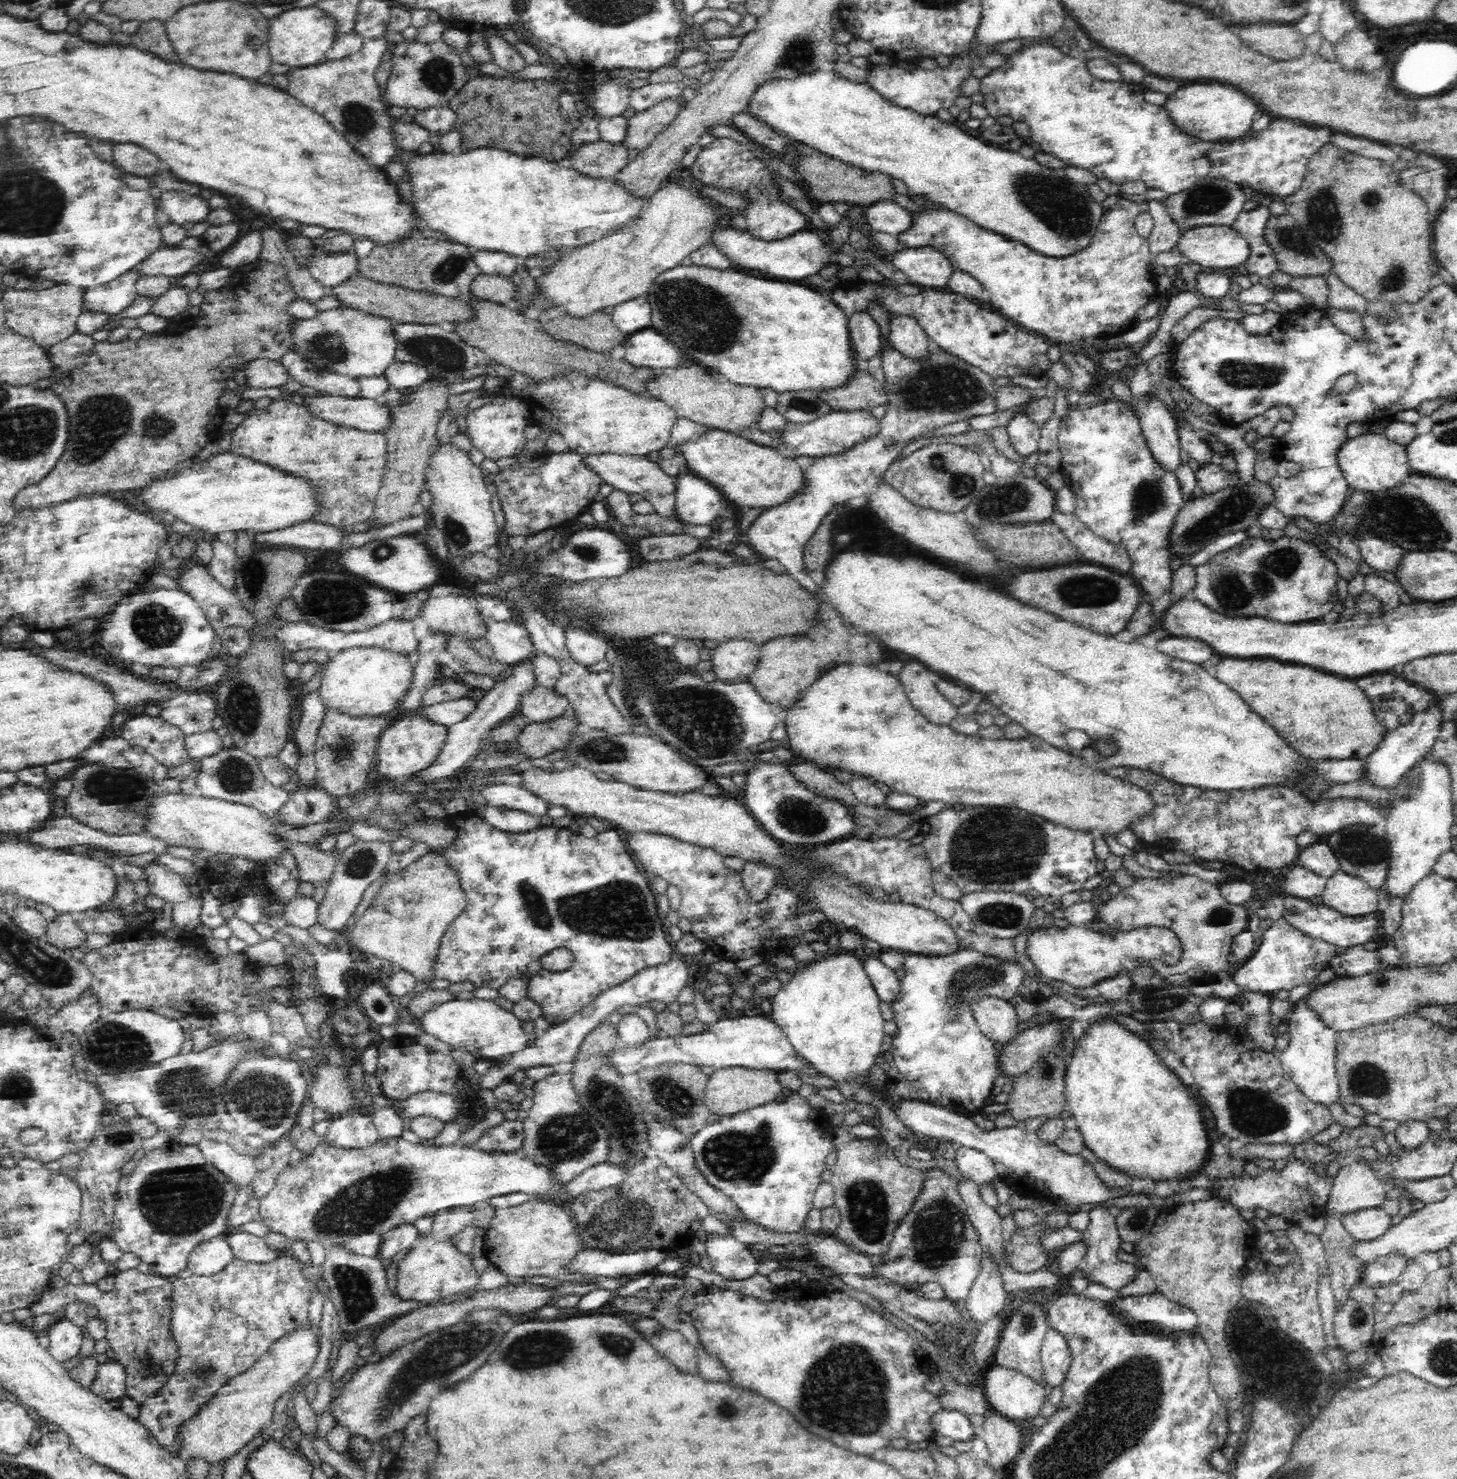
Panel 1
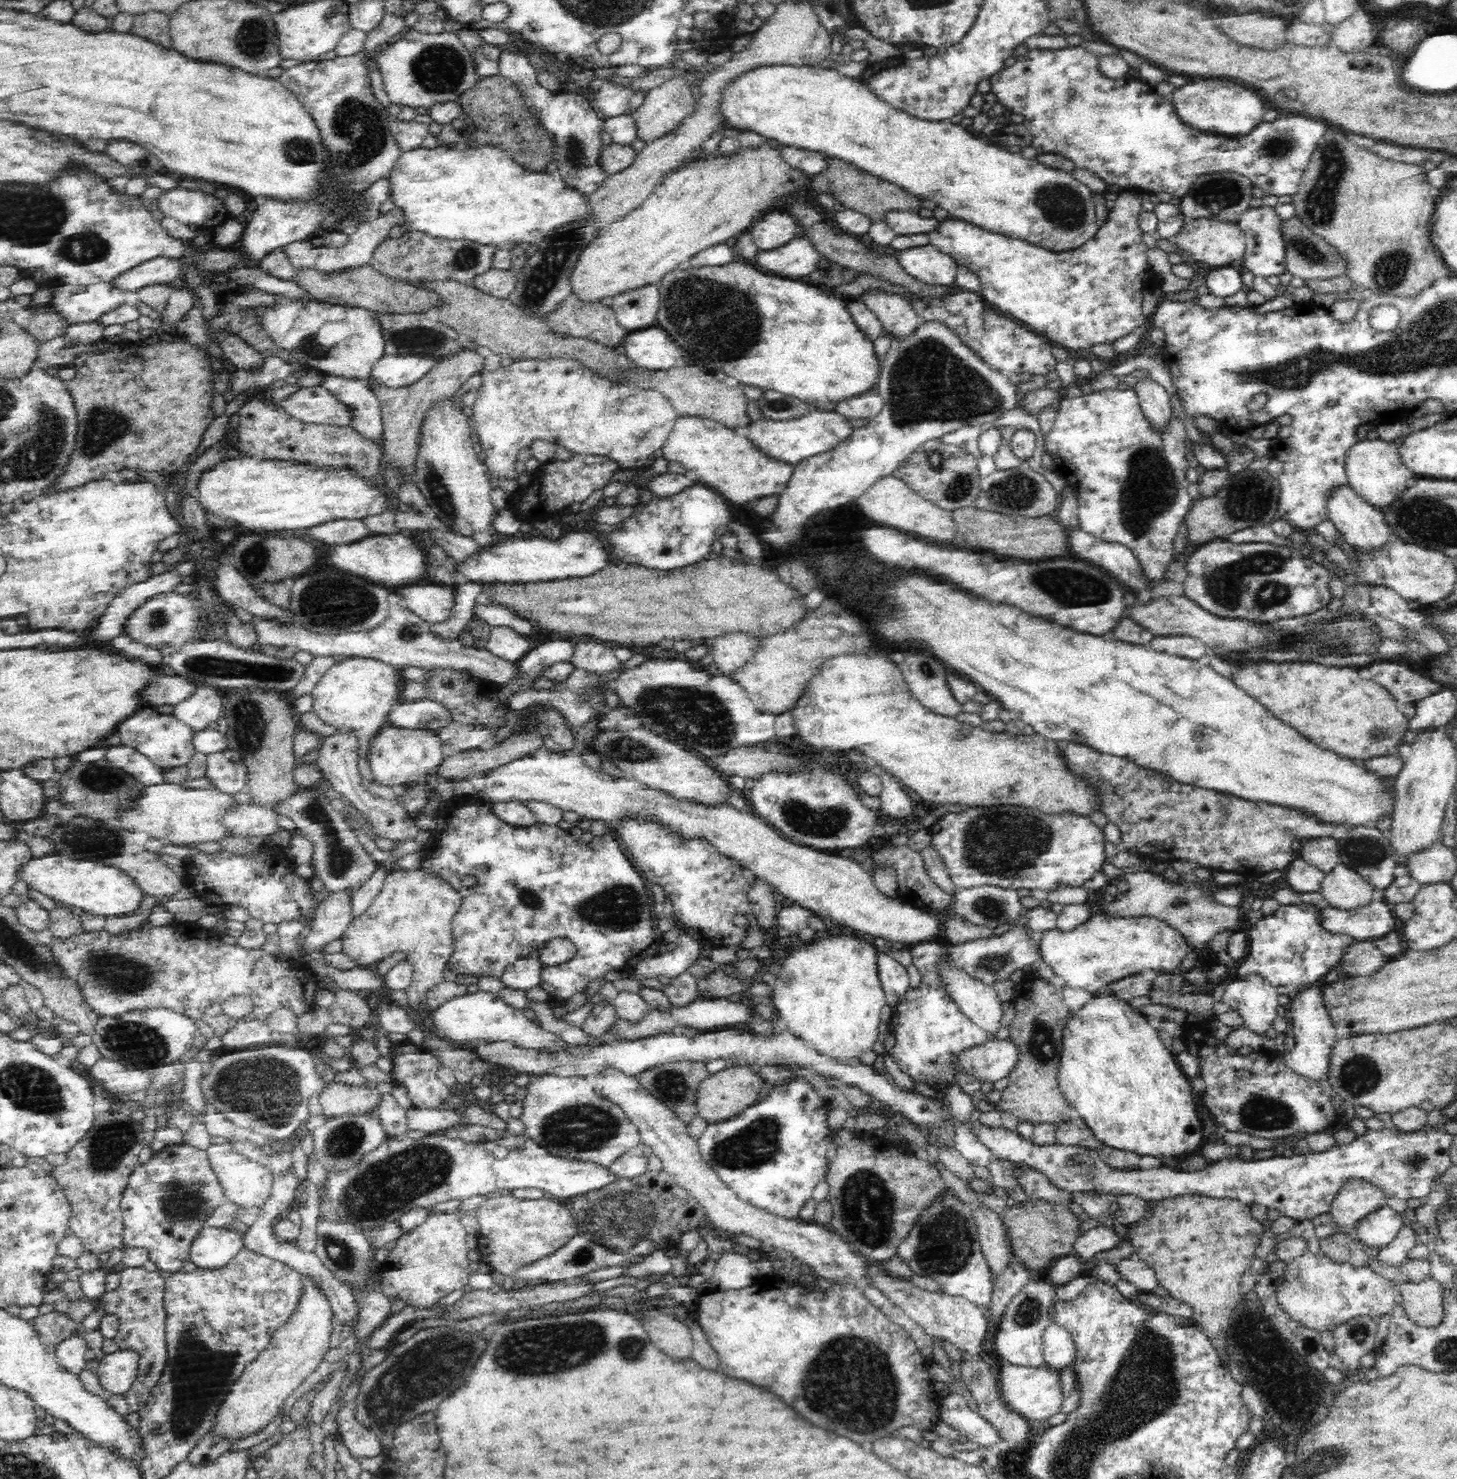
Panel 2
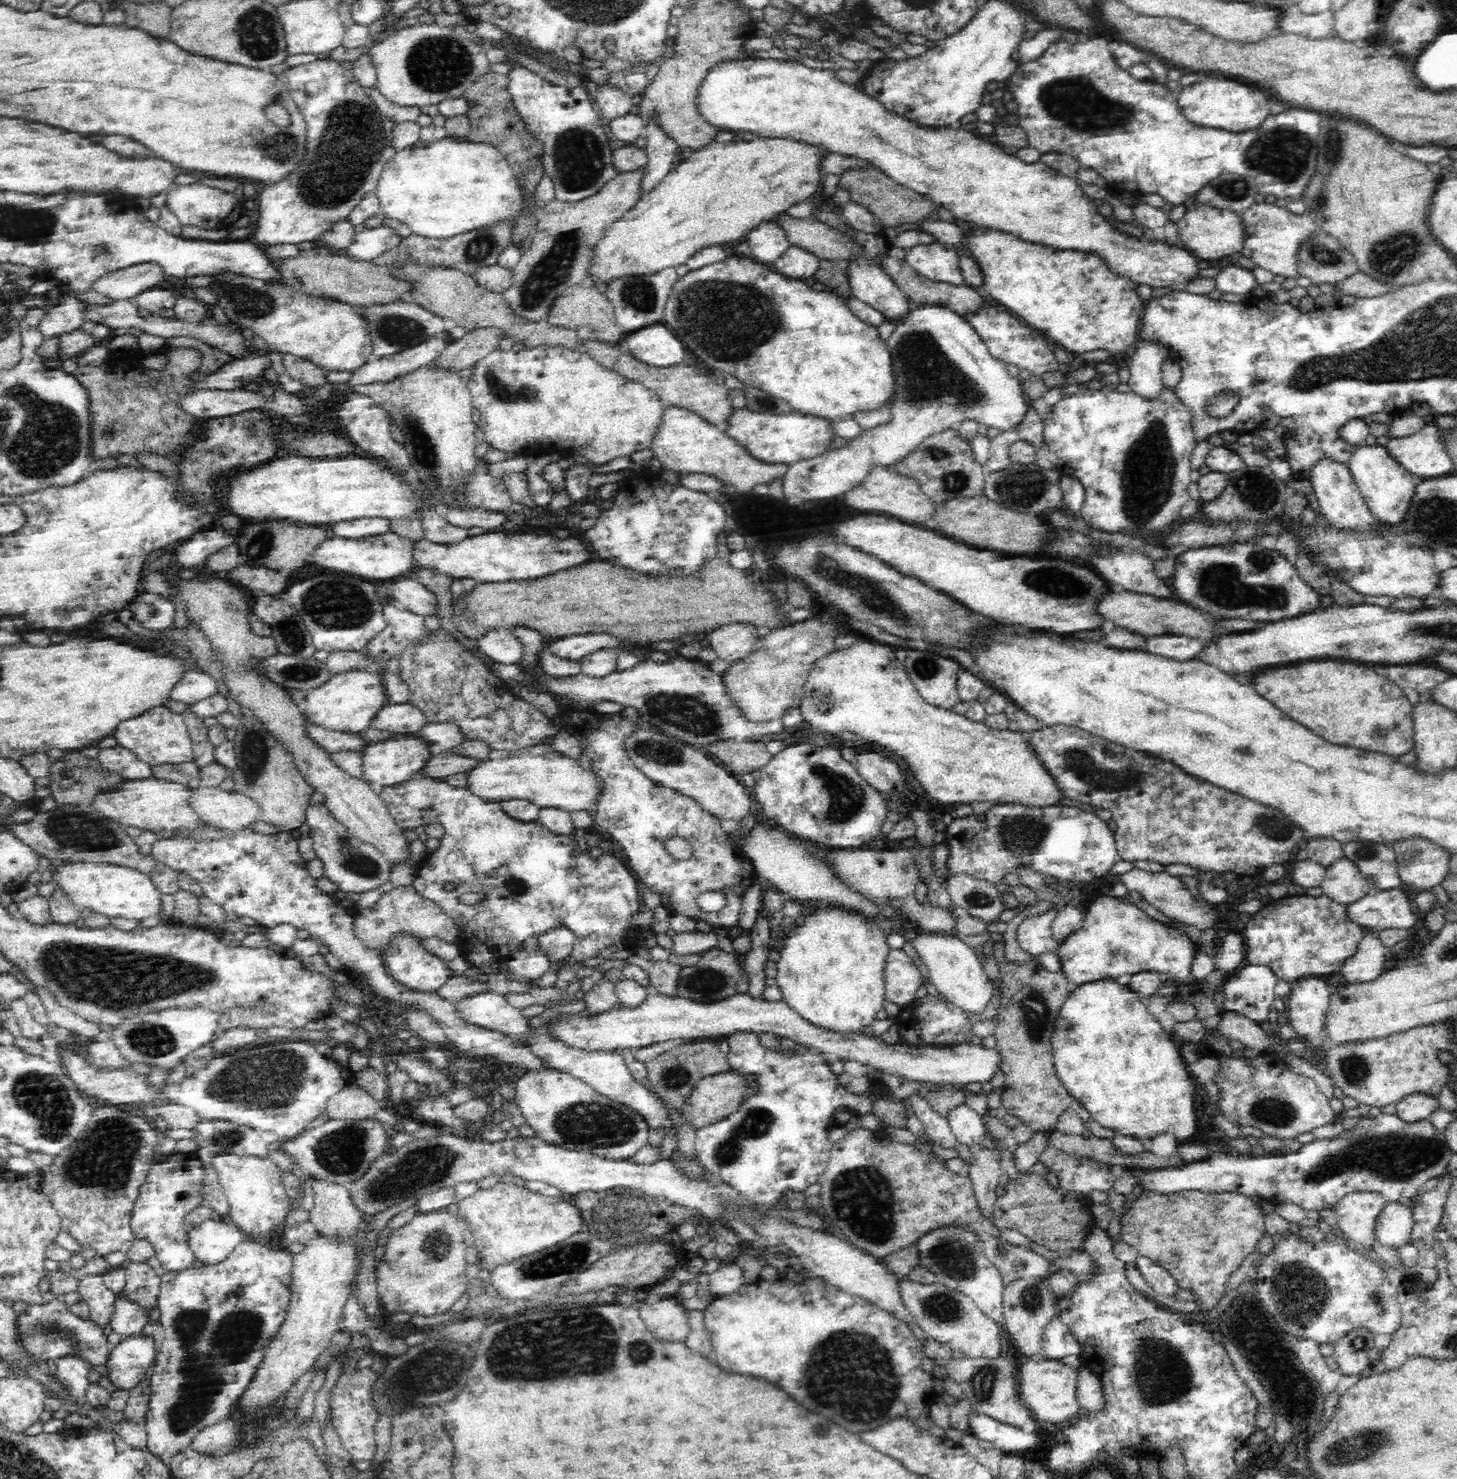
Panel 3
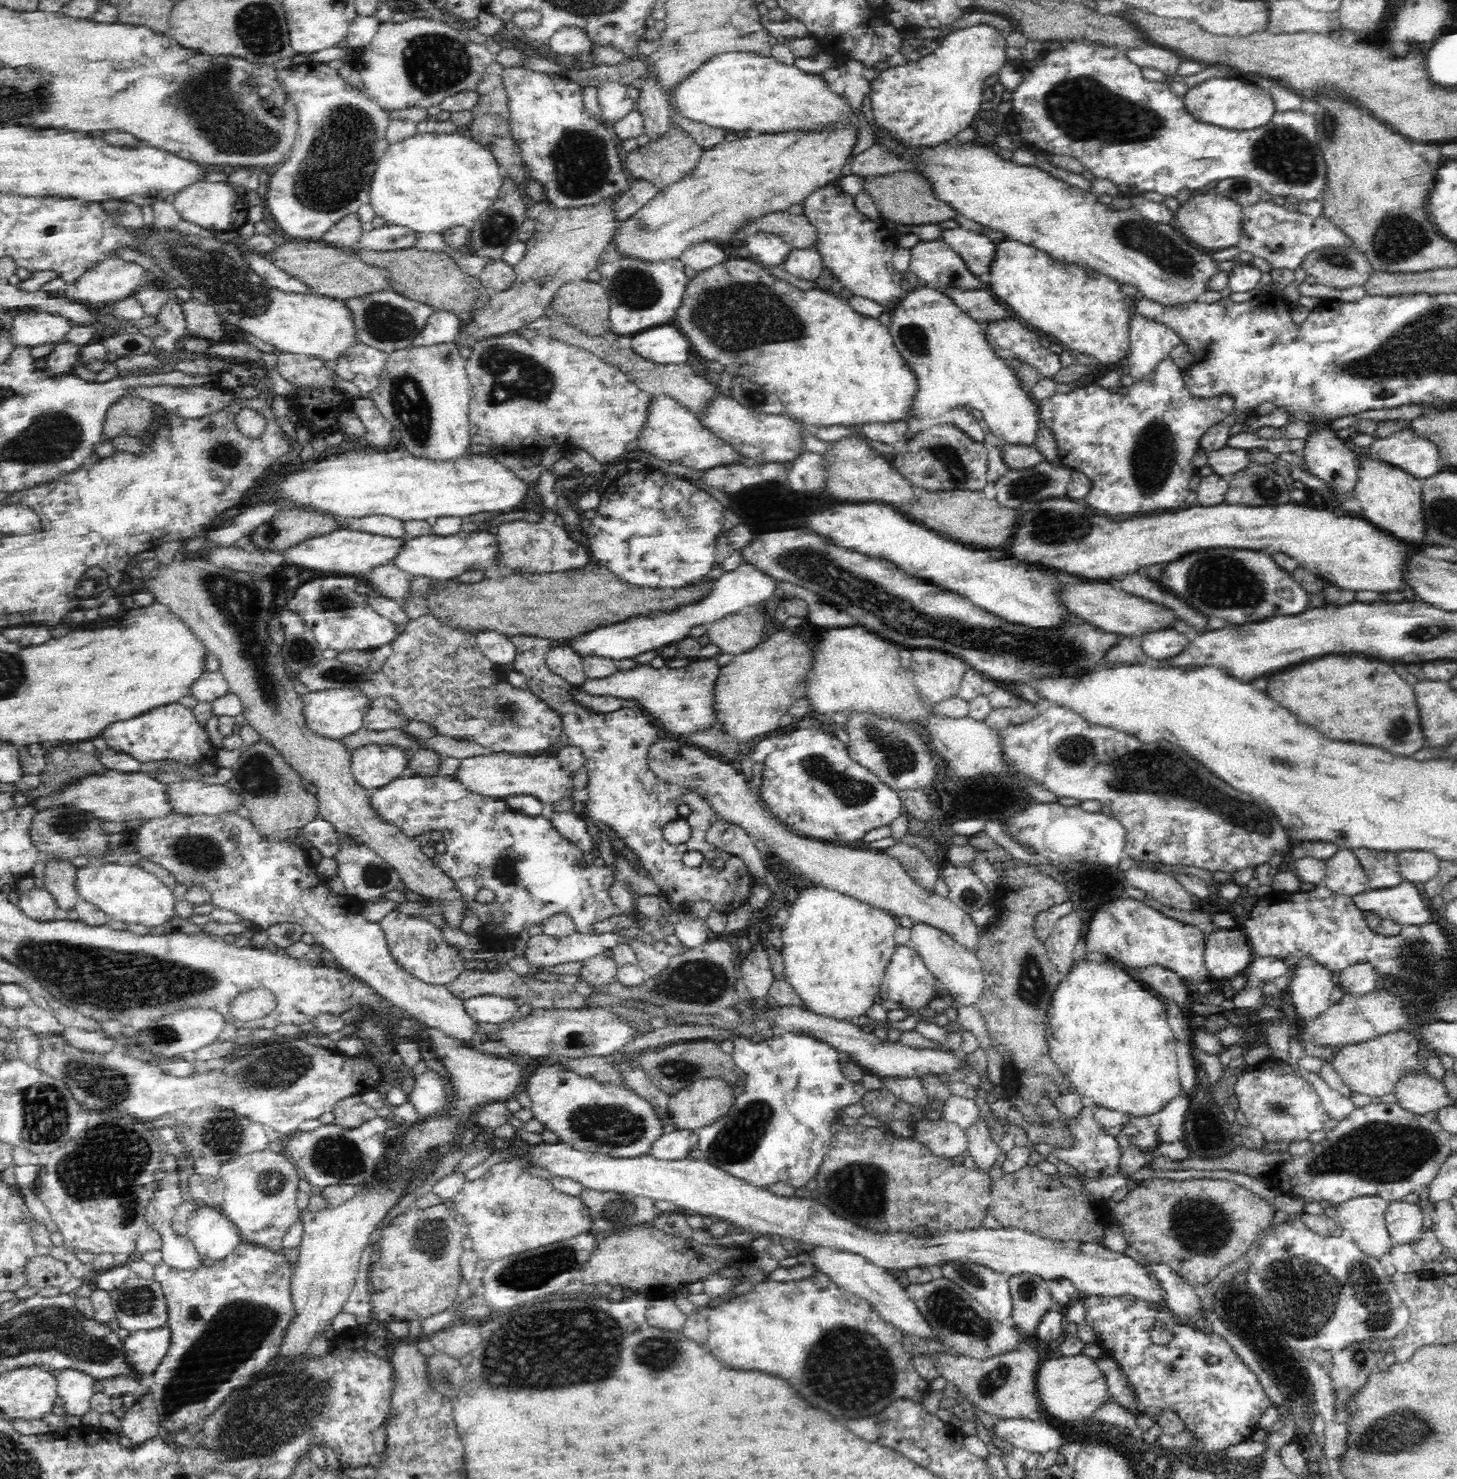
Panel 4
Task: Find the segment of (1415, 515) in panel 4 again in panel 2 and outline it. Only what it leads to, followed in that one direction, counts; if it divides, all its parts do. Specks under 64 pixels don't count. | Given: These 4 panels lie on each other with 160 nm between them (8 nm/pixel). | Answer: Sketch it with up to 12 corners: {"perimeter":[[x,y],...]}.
{"perimeter":[[1394,441],[1356,442],[1347,484],[1380,512],[1416,477]]}

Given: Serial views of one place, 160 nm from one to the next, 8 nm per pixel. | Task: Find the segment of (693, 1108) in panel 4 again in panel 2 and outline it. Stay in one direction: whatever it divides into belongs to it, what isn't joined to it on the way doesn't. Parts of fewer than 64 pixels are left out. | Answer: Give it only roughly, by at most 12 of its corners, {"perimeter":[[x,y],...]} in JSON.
{"perimeter":[[727,1066],[699,1084],[696,1116],[730,1119],[758,1098],[762,1078]]}

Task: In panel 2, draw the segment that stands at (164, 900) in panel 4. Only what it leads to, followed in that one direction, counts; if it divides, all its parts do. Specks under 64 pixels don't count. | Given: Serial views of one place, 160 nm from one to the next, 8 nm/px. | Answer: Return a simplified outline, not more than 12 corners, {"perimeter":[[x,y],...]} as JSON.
{"perimeter":[[47,855],[30,889],[89,915],[136,913],[145,890],[124,870]]}

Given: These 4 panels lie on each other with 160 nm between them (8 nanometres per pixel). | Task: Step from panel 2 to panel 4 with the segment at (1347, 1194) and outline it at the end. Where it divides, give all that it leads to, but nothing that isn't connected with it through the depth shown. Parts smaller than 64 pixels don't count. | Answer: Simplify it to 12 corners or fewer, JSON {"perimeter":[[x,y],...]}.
{"perimeter":[[1360,1196],[1339,1204],[1336,1219],[1362,1252],[1380,1260],[1396,1244],[1389,1202]]}

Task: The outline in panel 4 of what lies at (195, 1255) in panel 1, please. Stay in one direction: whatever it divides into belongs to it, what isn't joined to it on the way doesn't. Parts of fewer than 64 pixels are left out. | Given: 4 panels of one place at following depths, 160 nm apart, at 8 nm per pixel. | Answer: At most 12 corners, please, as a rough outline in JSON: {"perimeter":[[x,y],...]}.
{"perimeter":[[196,1203],[187,1236],[208,1260],[226,1258],[241,1243],[220,1208]]}

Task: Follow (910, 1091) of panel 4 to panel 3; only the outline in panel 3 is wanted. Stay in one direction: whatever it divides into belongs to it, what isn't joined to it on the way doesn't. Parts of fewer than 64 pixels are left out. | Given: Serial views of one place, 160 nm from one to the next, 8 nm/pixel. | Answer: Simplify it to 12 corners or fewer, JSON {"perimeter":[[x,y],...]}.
{"perimeter":[[920,1092],[905,1098],[923,1124],[924,1134],[942,1148],[954,1150],[949,1122]]}

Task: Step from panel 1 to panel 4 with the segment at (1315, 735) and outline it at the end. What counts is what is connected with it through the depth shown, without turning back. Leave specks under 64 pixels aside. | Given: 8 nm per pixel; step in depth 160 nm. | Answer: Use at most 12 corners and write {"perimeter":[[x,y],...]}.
{"perimeter":[[1326,655],[1266,692],[1328,740],[1427,746],[1392,662]]}

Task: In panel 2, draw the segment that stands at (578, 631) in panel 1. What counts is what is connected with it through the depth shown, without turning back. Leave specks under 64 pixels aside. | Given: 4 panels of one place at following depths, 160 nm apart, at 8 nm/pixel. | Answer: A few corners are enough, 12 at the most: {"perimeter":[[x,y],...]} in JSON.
{"perimeter":[[588,638],[577,642],[571,661],[598,676],[620,663],[614,647]]}

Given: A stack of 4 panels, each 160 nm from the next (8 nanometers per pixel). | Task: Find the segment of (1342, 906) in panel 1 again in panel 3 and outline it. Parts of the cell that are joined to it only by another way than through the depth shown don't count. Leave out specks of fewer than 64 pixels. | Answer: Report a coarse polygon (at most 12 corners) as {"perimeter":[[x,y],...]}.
{"perimeter":[[1344,856],[1327,867],[1320,887],[1348,906],[1373,891]]}

